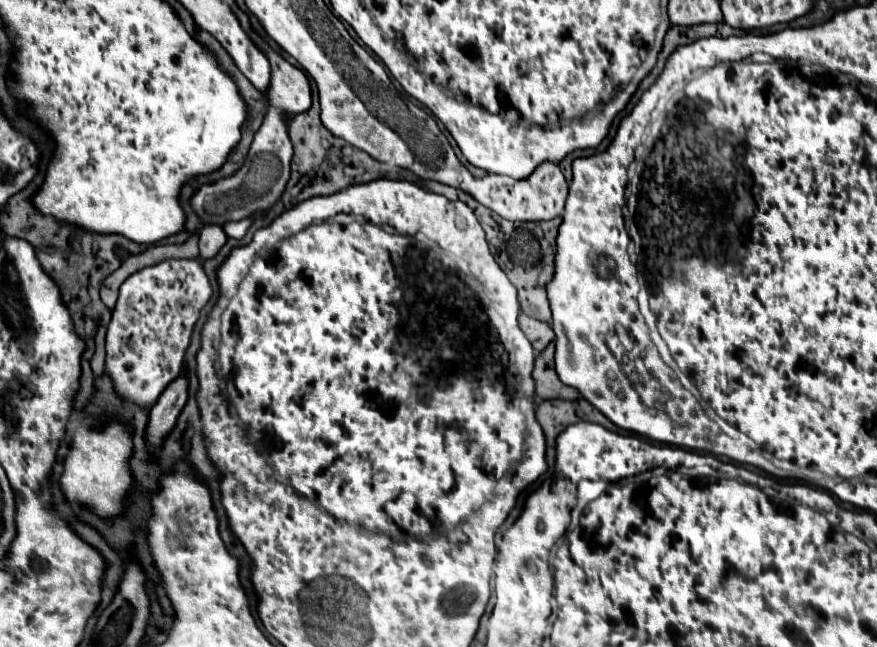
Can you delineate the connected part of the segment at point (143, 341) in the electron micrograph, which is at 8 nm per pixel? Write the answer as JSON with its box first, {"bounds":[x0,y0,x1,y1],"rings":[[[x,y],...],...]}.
{"bounds":[107,258,211,404],"rings":[[[187,258],[163,260],[123,282],[107,328],[107,372],[121,396],[151,404],[181,374],[191,332],[211,294],[201,262]]]}

